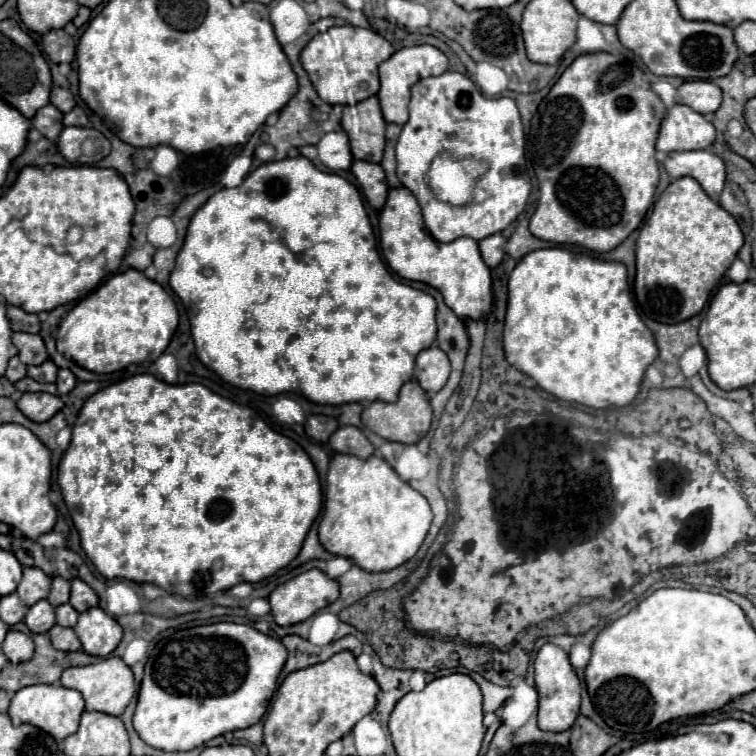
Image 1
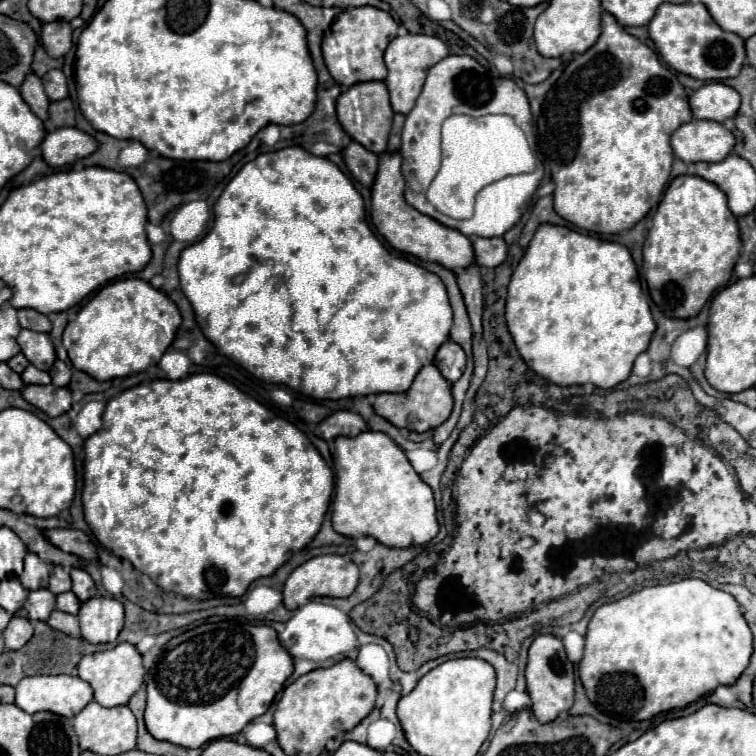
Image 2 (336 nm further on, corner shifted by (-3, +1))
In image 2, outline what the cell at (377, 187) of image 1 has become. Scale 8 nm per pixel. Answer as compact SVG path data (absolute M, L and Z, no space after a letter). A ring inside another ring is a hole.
M350 142L344 152L344 162L346 168L350 170L350 174L362 184L362 186L372 186L376 172L378 172L378 156L372 154L370 150L366 150L362 144L358 142Z

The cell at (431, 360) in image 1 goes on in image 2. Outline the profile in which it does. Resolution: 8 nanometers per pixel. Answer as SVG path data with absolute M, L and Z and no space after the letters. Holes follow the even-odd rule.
M444 342L434 358L436 368L440 370L440 374L448 380L448 382L456 382L462 372L464 372L464 364L466 364L466 356L464 350L456 344L456 342Z

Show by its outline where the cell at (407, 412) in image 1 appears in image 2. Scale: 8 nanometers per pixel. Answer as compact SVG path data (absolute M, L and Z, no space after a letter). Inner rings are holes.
M434 364L424 366L416 380L412 382L412 388L404 394L380 394L374 402L374 412L388 422L392 422L396 428L404 428L410 432L428 432L440 426L452 412L452 394L450 384L442 378L438 368Z

